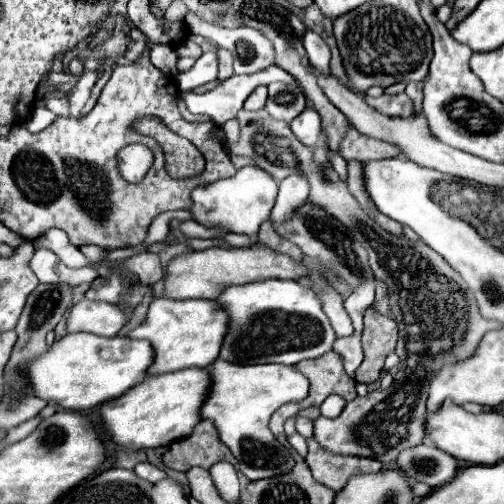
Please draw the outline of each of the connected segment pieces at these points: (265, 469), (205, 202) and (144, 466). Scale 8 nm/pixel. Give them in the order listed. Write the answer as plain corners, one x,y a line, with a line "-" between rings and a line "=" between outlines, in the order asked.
212,361
208,365
210,371
210,389
208,395
200,407
200,419
210,419
220,435
220,441
232,451
232,455
238,459
240,471
256,481
256,479
266,479
274,475
288,473
294,467
294,459
288,453
288,449
276,441
272,431
268,429
272,413
290,401
300,401
308,395
308,379
296,371
296,367
286,367
286,365
232,365
228,361
=
248,165
238,169
234,177
220,179
212,185
206,187
196,187
192,191
192,213
194,219
202,225
222,225
232,233
246,233
256,237
260,225
270,217
270,211
274,207
278,195
278,185
276,181
264,173
264,169
256,165
=
148,461
138,463
138,465
134,467
134,473
136,473
138,477
146,479
146,481
152,481
152,483
156,483
156,481
160,481
160,479
166,477
166,473
164,473
160,467
156,467
156,465
148,463

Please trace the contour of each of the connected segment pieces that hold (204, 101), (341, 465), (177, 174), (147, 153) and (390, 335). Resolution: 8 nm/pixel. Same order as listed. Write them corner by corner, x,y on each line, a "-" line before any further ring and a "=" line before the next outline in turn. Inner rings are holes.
272,65
260,73
254,75
232,75
224,81
218,81
218,85
212,91
206,93
184,93
184,101
190,113
202,113
212,117
214,123
224,125
226,121
236,119
236,113
242,109
246,97
260,85
270,85
272,81
288,81
294,83
294,79
284,73
284,69
=
314,437
308,439
306,463
308,463
314,479
334,491
340,491
346,485
348,477
352,477
356,473
376,473
382,469
380,461
372,461
368,457
330,453
=
140,117
138,121
134,121
132,129
140,135
148,135
152,139
158,141
158,145
164,151
164,159
166,159
166,171
170,177
174,179
184,179
184,177
194,177
200,173
200,169
204,169
206,161
202,157
202,153
184,137
176,135
174,131
170,131
168,127
164,127
164,123
160,123
160,119
156,117
=
128,145
118,153
120,175
128,183
138,183
152,165
152,151
142,145
=
372,307
366,309
364,335
362,335
364,361
356,369
358,383
370,385
380,377
384,369
384,359
390,351
394,351
396,339
398,339
396,323
384,315
378,315

